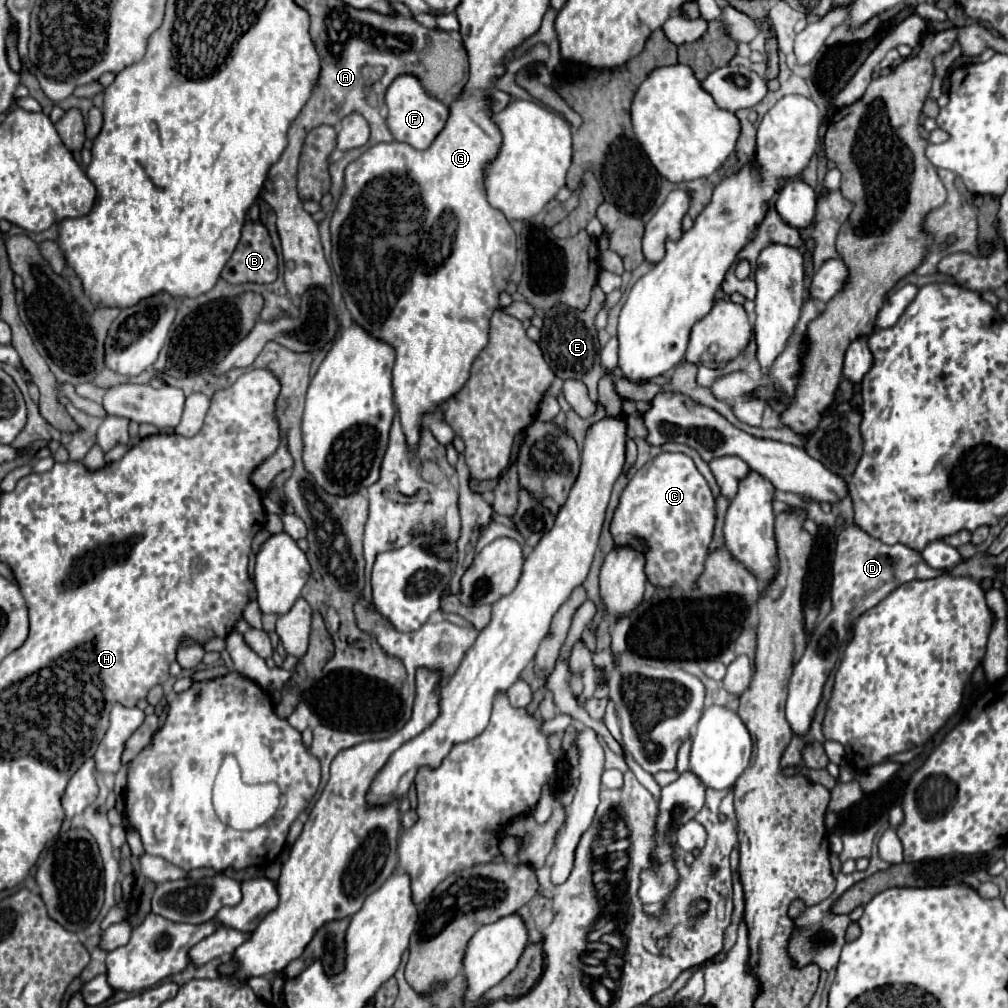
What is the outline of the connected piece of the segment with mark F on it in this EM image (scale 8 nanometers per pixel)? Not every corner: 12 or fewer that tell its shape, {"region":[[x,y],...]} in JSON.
{"region":[[408,74],[386,92],[388,130],[428,148],[450,110]]}

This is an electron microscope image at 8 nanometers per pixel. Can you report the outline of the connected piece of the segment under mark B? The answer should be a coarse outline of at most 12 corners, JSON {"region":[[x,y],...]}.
{"region":[[246,220],[222,274],[228,284],[268,284],[278,256],[268,228]]}

